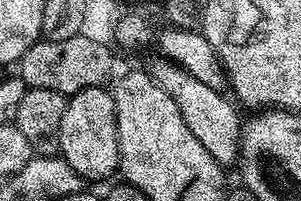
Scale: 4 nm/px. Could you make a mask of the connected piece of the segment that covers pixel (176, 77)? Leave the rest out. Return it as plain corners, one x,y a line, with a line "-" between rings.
168,66
164,77
159,77
158,82
162,90
166,90
170,98
174,98
178,110
182,110
182,118
186,118
186,126
190,126
194,138
198,138
198,142
206,146
210,158
214,158
214,162
218,162
221,166
235,165
240,158
242,127
242,116
236,113
237,105
227,95
224,97
225,93
221,89
202,86
198,78
194,78
186,70
175,66

